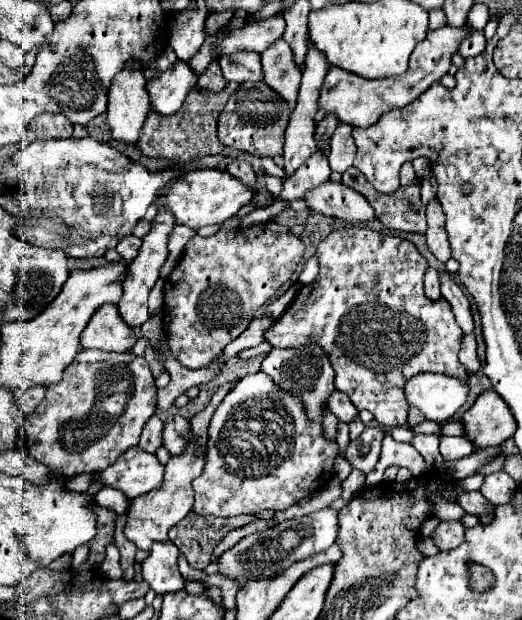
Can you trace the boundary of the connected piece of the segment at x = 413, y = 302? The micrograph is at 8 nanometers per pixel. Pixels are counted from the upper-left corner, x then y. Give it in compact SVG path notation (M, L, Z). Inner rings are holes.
M349 227L349 229L337 229L337 231L331 231L317 247L317 259L319 259L319 265L321 265L321 271L317 275L317 279L311 283L311 285L305 285L297 297L293 299L293 303L287 307L287 311L279 317L279 321L265 333L265 339L273 345L273 347L299 347L299 345L309 345L309 343L317 343L323 347L323 351L327 351L327 357L331 359L331 365L335 369L335 389L337 391L343 391L349 395L351 403L357 407L357 409L369 409L373 413L373 417L385 425L385 427L403 427L407 423L407 411L409 411L409 405L407 405L407 399L403 395L403 387L405 387L405 381L419 375L419 373L445 373L445 375L451 375L455 379L463 379L465 383L469 381L469 373L467 369L461 365L461 361L457 359L457 353L459 353L459 347L461 347L461 341L463 341L463 333L461 333L461 327L455 323L455 317L451 315L451 305L441 297L437 301L431 301L427 299L425 291L423 291L423 281L421 281L421 265L427 265L425 257L417 251L417 247L407 241L407 239L401 239L401 237L391 237L391 235L383 235L383 233L377 233L377 231L371 231L371 229L361 229L361 227Z

